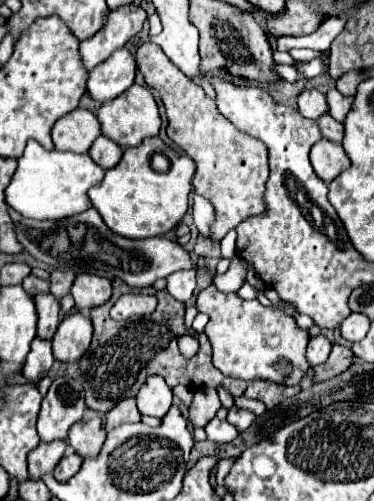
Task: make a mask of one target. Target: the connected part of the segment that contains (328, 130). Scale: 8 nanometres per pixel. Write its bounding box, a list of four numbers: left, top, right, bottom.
[318,114,344,142]

